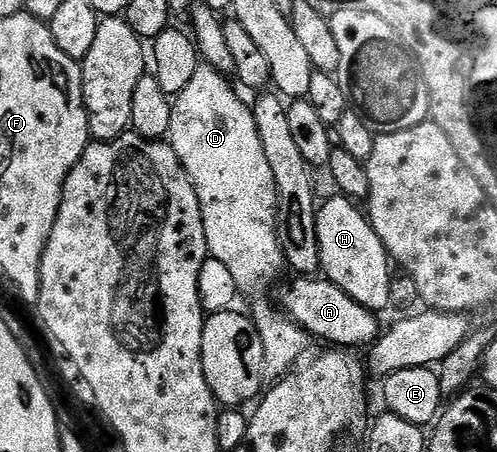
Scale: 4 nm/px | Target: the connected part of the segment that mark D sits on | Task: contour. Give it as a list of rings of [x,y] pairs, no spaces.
[[[205,65],[199,66],[196,77],[192,77],[192,81],[188,81],[188,86],[173,100],[172,125],[170,126],[168,142],[172,150],[176,153],[176,157],[180,157],[180,161],[184,165],[184,169],[188,173],[192,185],[196,189],[196,197],[200,197],[200,213],[204,217],[204,237],[208,241],[209,258],[220,261],[232,272],[232,278],[236,281],[238,290],[243,296],[262,295],[266,291],[266,283],[272,282],[281,271],[284,271],[282,250],[278,244],[278,198],[276,197],[276,181],[274,180],[272,168],[268,166],[268,157],[264,157],[264,145],[260,145],[260,133],[256,133],[254,112],[248,106],[248,103],[245,103],[230,88],[230,82],[231,80],[227,76],[222,75],[216,69]]]

